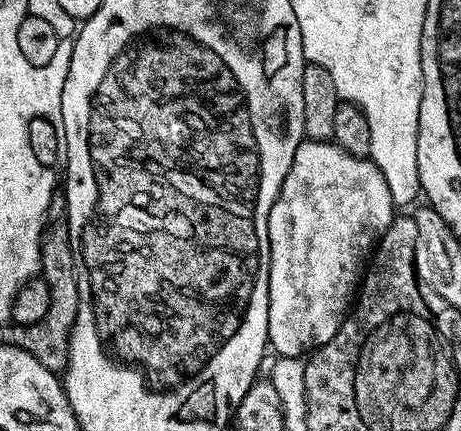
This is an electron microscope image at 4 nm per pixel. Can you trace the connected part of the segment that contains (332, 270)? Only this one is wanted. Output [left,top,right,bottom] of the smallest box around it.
[267,138,393,357]

